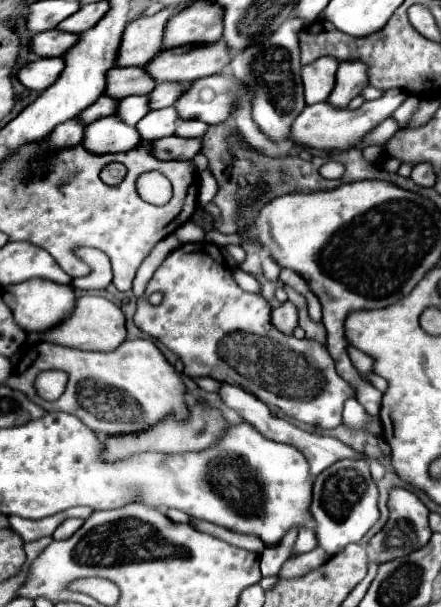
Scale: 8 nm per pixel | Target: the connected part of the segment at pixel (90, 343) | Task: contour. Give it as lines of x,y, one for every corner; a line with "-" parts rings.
83,295
77,299
75,311
71,313
71,319
67,319
67,323
59,323
59,327
55,327
55,331
47,331
47,335
27,333
27,343
47,341
47,343
59,343
63,347
81,349
81,351
113,351
119,347
119,343
125,341
125,335
127,335
125,315
117,305
113,305
105,297

